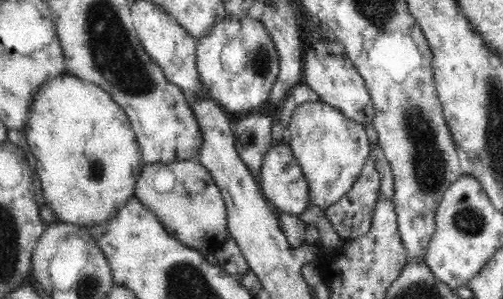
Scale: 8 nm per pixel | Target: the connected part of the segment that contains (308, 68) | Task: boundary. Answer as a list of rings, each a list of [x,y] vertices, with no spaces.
[[[310,46],[303,53],[303,79],[314,97],[339,109],[345,117],[357,123],[372,123],[375,108],[365,85],[364,79],[355,70],[352,62],[344,55],[335,55],[324,51],[319,46]]]

